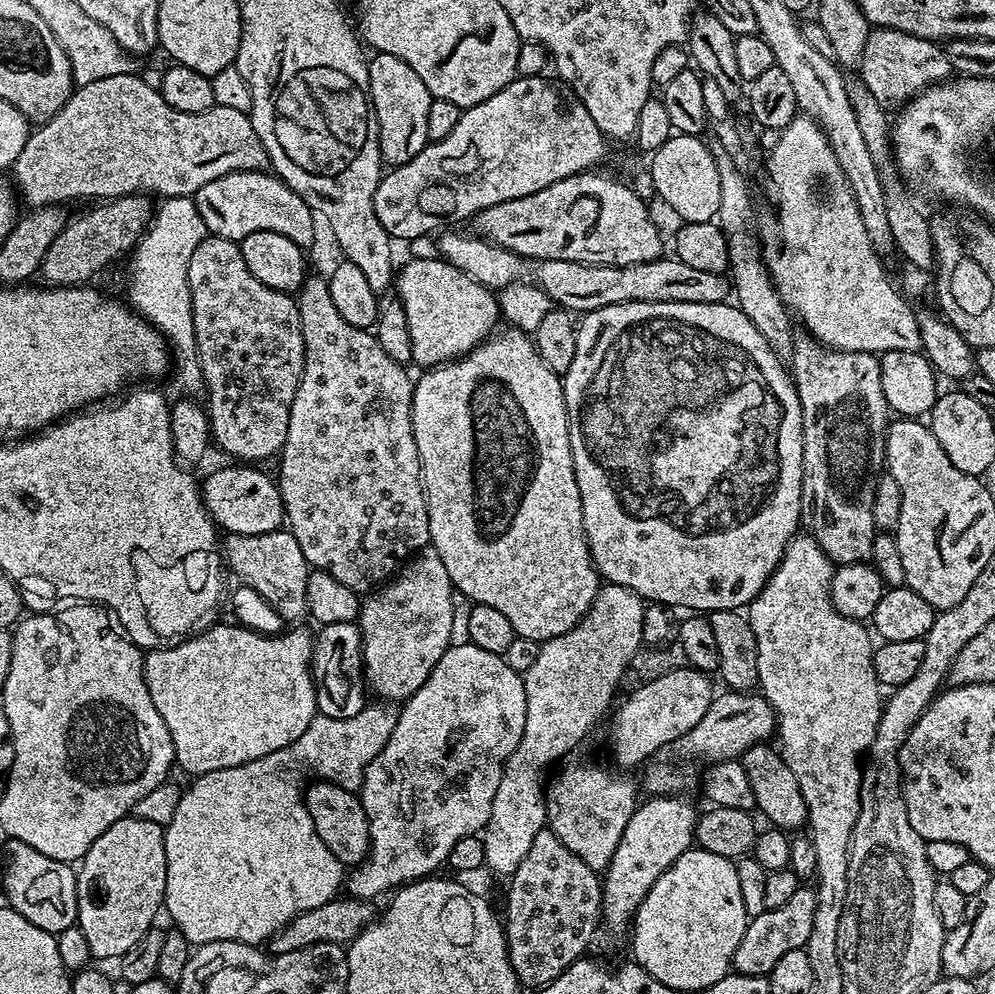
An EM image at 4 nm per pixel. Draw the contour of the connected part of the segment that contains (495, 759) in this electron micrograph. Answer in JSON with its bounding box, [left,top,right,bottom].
[346,643,526,902]

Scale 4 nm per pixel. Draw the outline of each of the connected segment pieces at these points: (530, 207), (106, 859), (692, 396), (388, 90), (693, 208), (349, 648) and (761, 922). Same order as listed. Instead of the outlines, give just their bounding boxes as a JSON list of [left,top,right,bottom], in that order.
[[471,172,661,268],[76,815,166,960],[562,302,802,614],[368,52,434,165],[650,134,722,224],[312,622,366,718],[731,886,815,978]]

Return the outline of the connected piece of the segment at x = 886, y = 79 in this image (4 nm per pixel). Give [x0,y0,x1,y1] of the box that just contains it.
[858,27,953,106]

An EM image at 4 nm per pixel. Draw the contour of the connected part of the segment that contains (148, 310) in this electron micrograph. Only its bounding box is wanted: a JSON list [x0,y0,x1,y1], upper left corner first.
[127,196,209,399]

